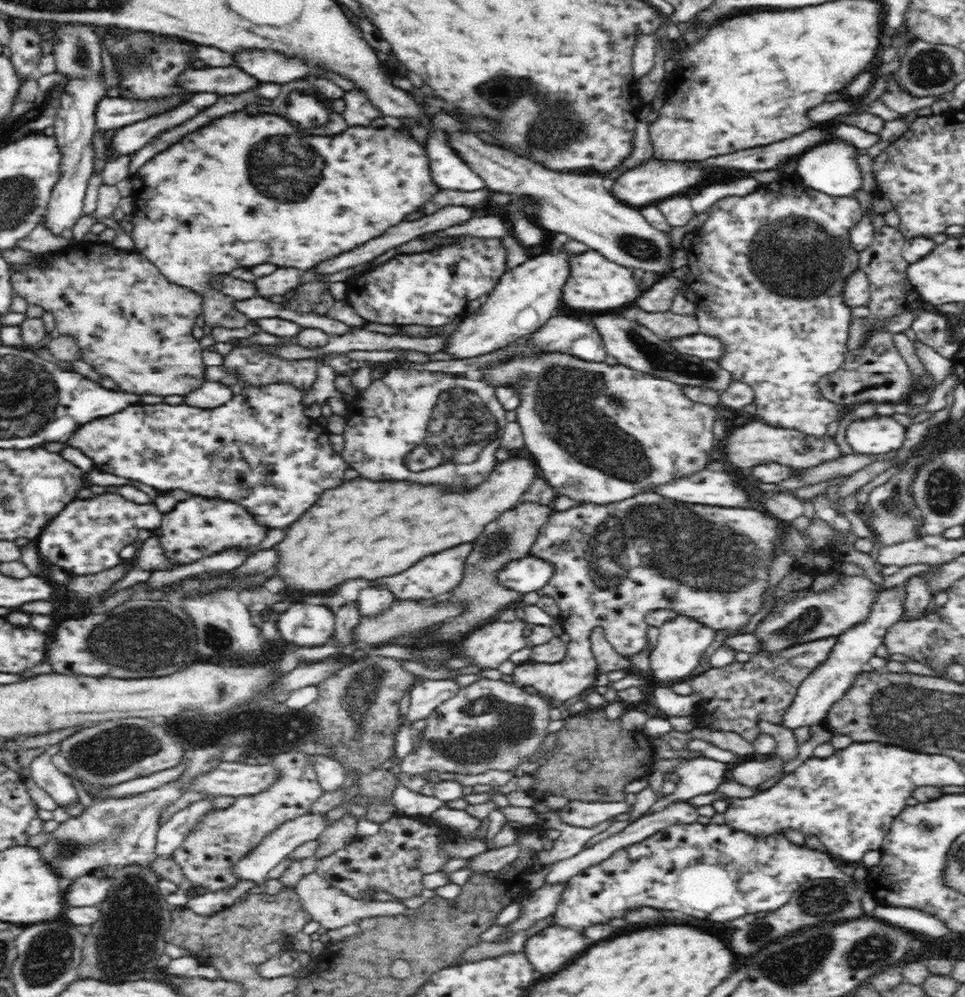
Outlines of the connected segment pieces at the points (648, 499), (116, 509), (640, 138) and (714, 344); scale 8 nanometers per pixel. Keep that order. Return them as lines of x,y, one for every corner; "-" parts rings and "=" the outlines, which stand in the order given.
660,493
639,494
616,504
577,504
576,508
564,512
556,511
541,528
530,556
543,557
556,565
556,575
540,592
558,603
558,621
570,636
570,641
567,642
564,660
561,662
526,662
518,665
511,675
513,684
520,687
532,686
560,702
591,690
598,674
598,664
589,639
592,629
602,627
615,652
629,658
649,650
649,624
645,619
652,611
672,610
679,616
685,616
714,630
732,632
732,635
751,632
751,627
757,621
756,614
762,608
767,610
769,607
764,607
764,602
766,590
770,588
770,570
781,550
785,528
785,522
766,512
690,504
=
102,494
98,498
74,500
64,512
44,528
37,541
40,557
60,566
70,576
99,574
122,564
121,550
138,538
140,529
160,528
163,514
153,503
138,504
120,494
=
643,117
639,118
636,126
633,128
634,134
631,140
630,152
624,157
622,162
619,162
620,166
616,170
610,170
610,172
597,172
596,170
576,170
576,174
580,176
602,176
602,179
608,178
612,172
622,172
622,170
633,170
636,166
644,166
646,162
650,160
657,160
660,162
662,158
656,155
654,151
654,141
650,137
649,122
=
698,333
692,336
684,336
678,340
670,340
674,349
682,354
694,356
702,360
711,360
720,364
727,352
727,344
720,337

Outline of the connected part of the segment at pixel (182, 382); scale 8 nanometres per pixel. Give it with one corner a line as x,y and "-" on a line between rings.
75,242
69,248
40,255
30,270
11,275
10,282
14,294
51,312
56,333
72,335
82,349
82,360
100,375
112,377
122,390
150,396
186,396
207,382
207,366
202,360
204,348
192,335
194,320
203,314
202,293
168,280
140,252
120,253
110,244

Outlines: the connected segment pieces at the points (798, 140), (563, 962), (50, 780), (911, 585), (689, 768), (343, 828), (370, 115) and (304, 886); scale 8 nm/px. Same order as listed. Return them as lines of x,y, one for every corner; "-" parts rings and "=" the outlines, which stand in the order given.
826,123
805,130
802,134
798,134
798,136
792,136
792,138
774,142
774,144
758,146
758,148
748,148
748,150
738,150
738,152
732,152
732,154
721,154
720,156
714,156
714,158
706,158
706,160
693,160
689,161
689,164
696,164
696,169
700,168
700,171
704,171
706,168
712,168
712,166
738,169
746,171
746,173
772,170
772,168
778,170
780,162
786,162
788,158
798,158
804,154
804,152
816,148
816,146
820,146
820,144
826,144
826,142
830,142
830,140
841,140
842,142
849,142
849,144
856,149
867,149
874,146
879,138
877,138
876,134
864,132
864,130
860,130
855,126
848,126
847,124
840,123
=
550,926
530,936
525,942
524,950
536,970
544,974
554,974
566,968
590,946
592,942
585,934
=
59,744
51,745
39,751
30,762
29,770
34,782
46,791
60,808
68,808
72,804
78,805
80,796
78,796
72,780
59,768
56,768
56,765
52,762
52,756
59,751
=
910,576
904,583
904,598
905,620
918,619
927,614
924,609
934,597
931,592
931,584
925,576
=
704,756
696,759
678,759
675,766
675,776
680,778
677,787
671,795
659,797
646,814
662,811
670,803
690,801
694,796
701,796
715,792
718,786
725,781
728,763
712,760
=
347,813
333,825
330,825
330,828
326,828
318,838
321,844
315,855
320,859
334,854
337,850
358,840
356,824
358,819
356,816
=
358,88
348,91
342,100
346,100
346,110
342,112
342,116
350,127
369,126
374,118
384,117
382,110
372,104
368,94
=
318,873
307,874
303,876
295,886
295,892
298,896
298,902
304,911
310,913
310,916
316,922
319,922
322,927
327,930
334,930
334,928
342,928
352,922
361,920
363,918
370,918
371,916
400,916
408,912
408,906
403,901
372,901
364,902
363,900
354,900
343,890
332,888
324,877

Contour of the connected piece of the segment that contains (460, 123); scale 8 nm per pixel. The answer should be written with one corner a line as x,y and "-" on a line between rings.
448,106
439,108
436,113
430,116
425,147
434,181
440,185
441,189
473,191
486,187
483,178
460,156
451,141
452,136
458,134
489,134
492,136
494,132
498,132
498,124
500,124
498,118
465,112
463,109
448,108

